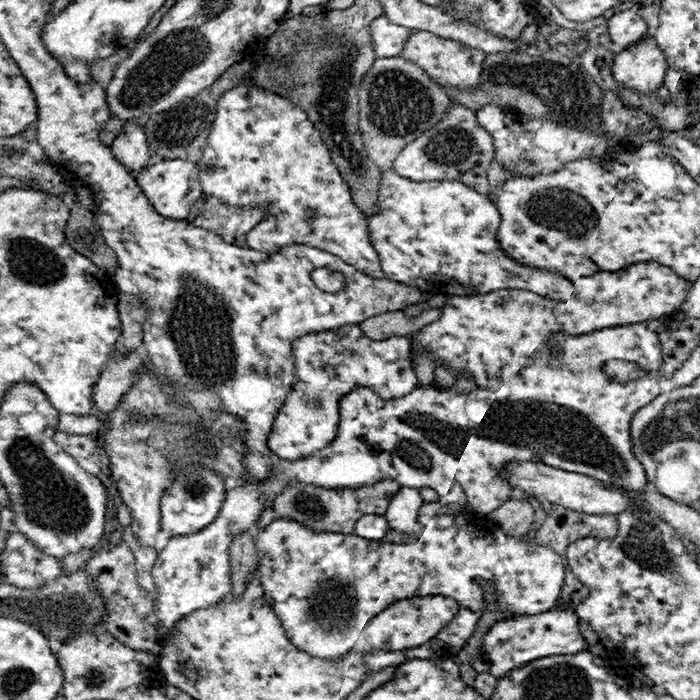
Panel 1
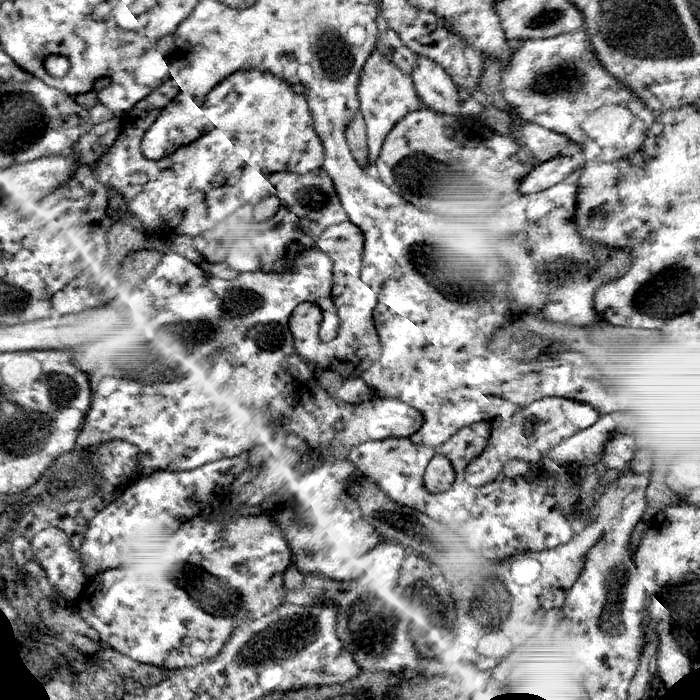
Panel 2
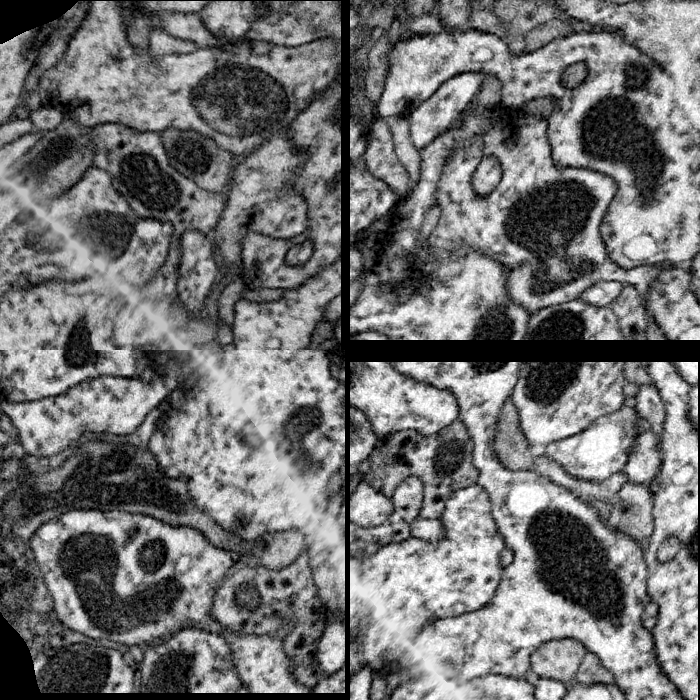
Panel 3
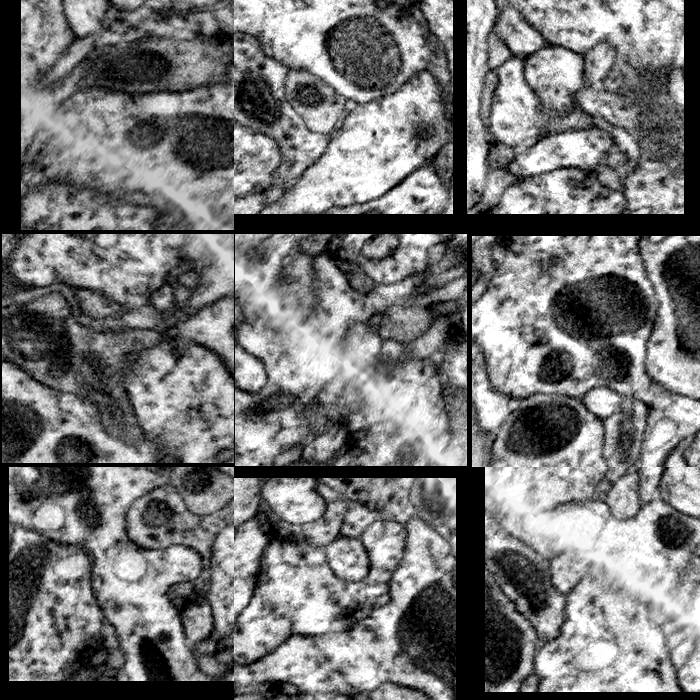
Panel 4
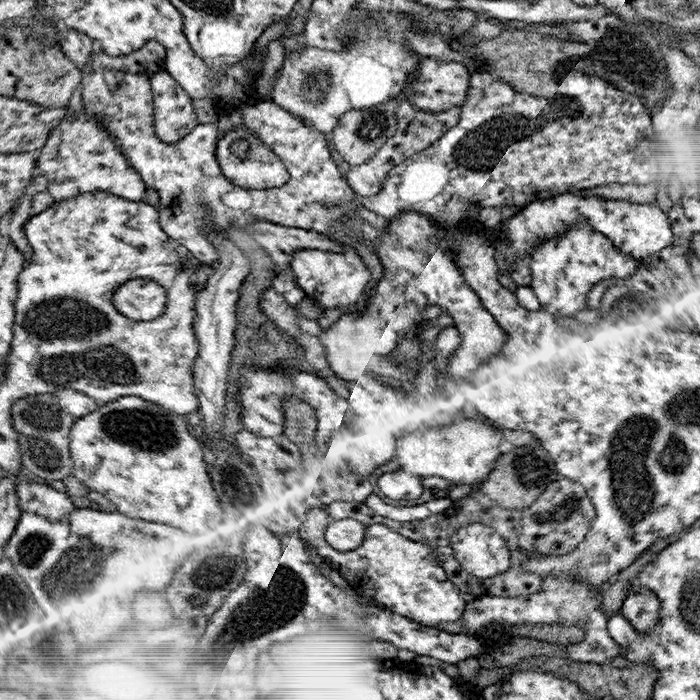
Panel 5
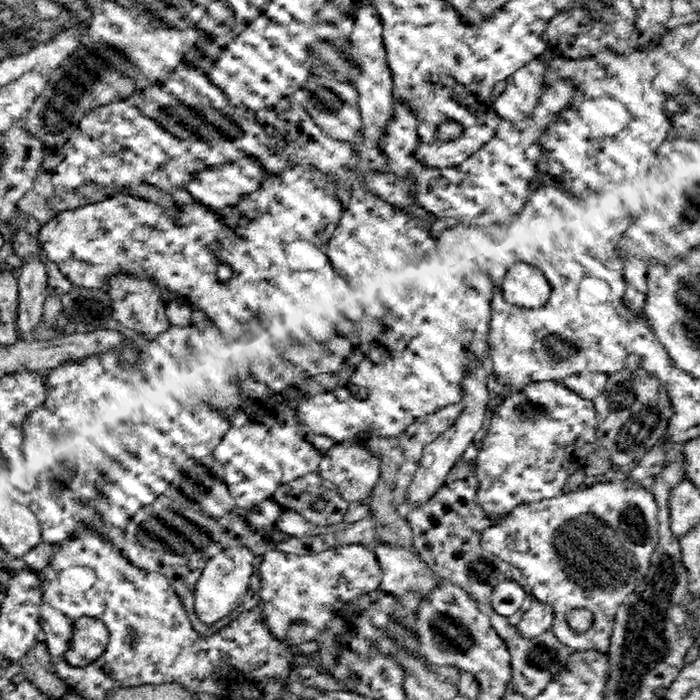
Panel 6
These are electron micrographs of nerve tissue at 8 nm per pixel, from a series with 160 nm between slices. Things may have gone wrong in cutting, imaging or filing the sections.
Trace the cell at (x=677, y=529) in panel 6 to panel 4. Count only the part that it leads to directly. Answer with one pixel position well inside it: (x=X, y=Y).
(x=681, y=488)

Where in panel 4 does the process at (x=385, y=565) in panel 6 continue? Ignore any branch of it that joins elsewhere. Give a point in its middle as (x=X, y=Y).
(x=346, y=557)

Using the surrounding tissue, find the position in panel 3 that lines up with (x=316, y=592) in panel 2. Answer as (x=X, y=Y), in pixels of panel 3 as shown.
(x=143, y=252)

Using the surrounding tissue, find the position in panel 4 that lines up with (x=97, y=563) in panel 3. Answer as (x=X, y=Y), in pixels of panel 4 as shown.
(x=11, y=436)

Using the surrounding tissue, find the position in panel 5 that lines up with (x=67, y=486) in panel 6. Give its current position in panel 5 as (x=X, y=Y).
(x=662, y=455)

